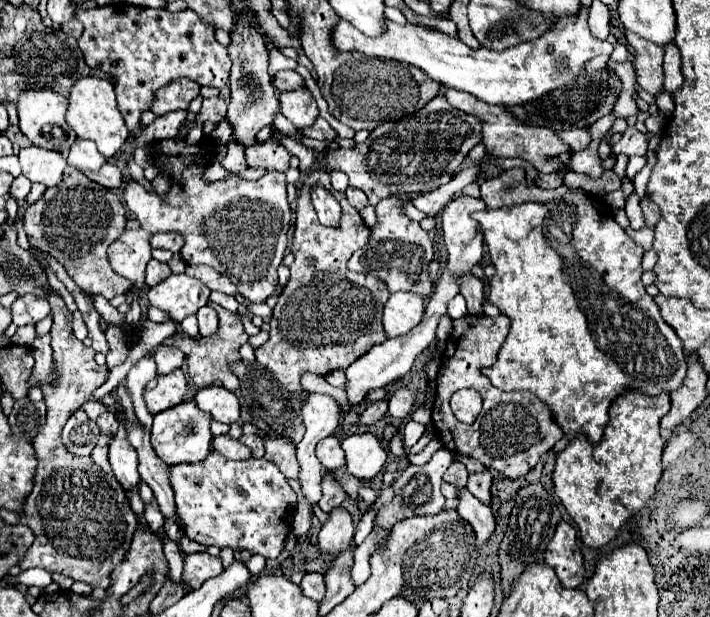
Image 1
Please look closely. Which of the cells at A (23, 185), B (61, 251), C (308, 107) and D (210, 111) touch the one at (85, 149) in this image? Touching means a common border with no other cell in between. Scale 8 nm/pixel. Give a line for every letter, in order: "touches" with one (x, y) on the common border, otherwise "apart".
A: apart
B: touches (75, 168)
C: apart
D: apart

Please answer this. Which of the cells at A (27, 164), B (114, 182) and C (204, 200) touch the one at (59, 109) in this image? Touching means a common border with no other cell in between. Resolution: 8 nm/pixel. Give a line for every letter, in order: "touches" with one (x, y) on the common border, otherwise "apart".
A: touches (49, 149)
B: apart
C: apart

